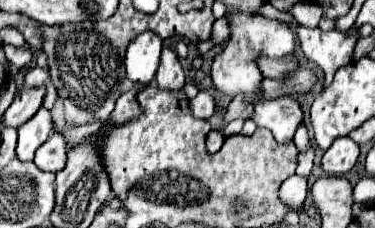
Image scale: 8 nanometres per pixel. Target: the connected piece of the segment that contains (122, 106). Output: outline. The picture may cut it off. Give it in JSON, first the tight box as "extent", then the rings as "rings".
{"extent":[110,83,144,125],"rings":[[[134,83],[134,87],[130,91],[126,91],[124,95],[120,95],[120,99],[116,101],[116,109],[114,113],[110,115],[110,123],[116,123],[116,125],[122,125],[134,117],[140,115],[140,105],[136,101],[136,93],[142,89],[144,85],[140,83]]]}

